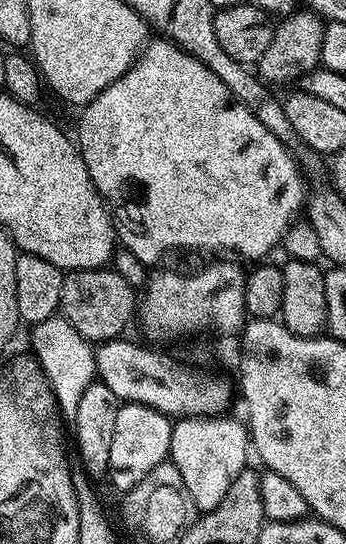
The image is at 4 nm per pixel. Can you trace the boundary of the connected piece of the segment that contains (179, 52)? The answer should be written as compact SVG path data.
M149 41L121 78L111 82L98 96L94 96L94 100L84 105L79 111L80 123L76 126L76 134L74 133L74 141L80 147L86 172L90 172L90 180L112 215L112 229L116 232L119 245L134 252L136 261L141 264L158 261L167 250L229 250L244 258L256 258L252 260L267 259L264 257L275 246L277 249L283 243L289 226L305 209L306 189L304 190L304 178L300 175L300 163L296 161L293 151L283 146L278 136L274 136L274 132L270 132L270 128L266 128L266 124L262 124L262 120L258 120L258 116L254 116L246 104L235 98L230 88L226 88L226 84L222 84L222 80L218 80L218 76L214 76L214 72L210 72L202 60L190 56L173 42L156 41L160 42Z

